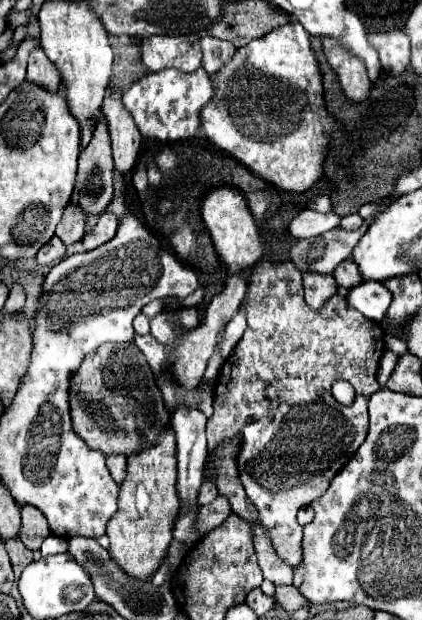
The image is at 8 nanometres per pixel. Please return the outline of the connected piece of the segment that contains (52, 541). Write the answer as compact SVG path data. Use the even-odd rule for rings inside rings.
M49 536L43 546L41 546L41 556L51 556L51 554L61 554L61 552L67 552L69 548L69 540L61 538L61 536Z

